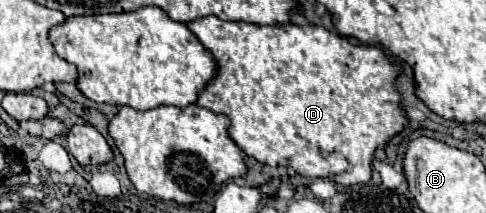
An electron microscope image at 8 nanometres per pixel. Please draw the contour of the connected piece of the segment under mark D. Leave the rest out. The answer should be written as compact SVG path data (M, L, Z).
M204 16L186 26L216 62L216 72L200 92L196 104L226 114L230 118L228 136L242 152L262 164L290 166L300 176L330 178L342 186L368 182L374 150L384 146L406 124L400 94L394 90L398 68L376 46L354 46L344 36L316 24L296 26L286 22L260 26Z

